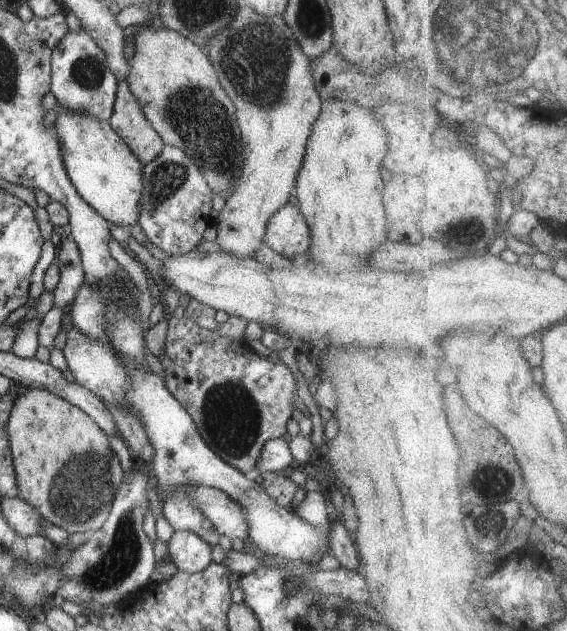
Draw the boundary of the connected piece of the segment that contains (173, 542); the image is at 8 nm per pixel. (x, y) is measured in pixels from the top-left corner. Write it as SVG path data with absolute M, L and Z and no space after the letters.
M176 531L167 545L172 563L179 571L194 574L213 563L213 546L206 543L204 537L200 537L198 533Z

